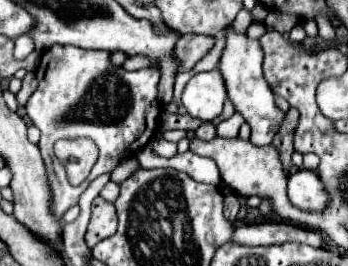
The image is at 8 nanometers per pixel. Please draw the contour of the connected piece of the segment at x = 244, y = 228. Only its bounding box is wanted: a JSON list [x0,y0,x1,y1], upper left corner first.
[232,224,322,248]

